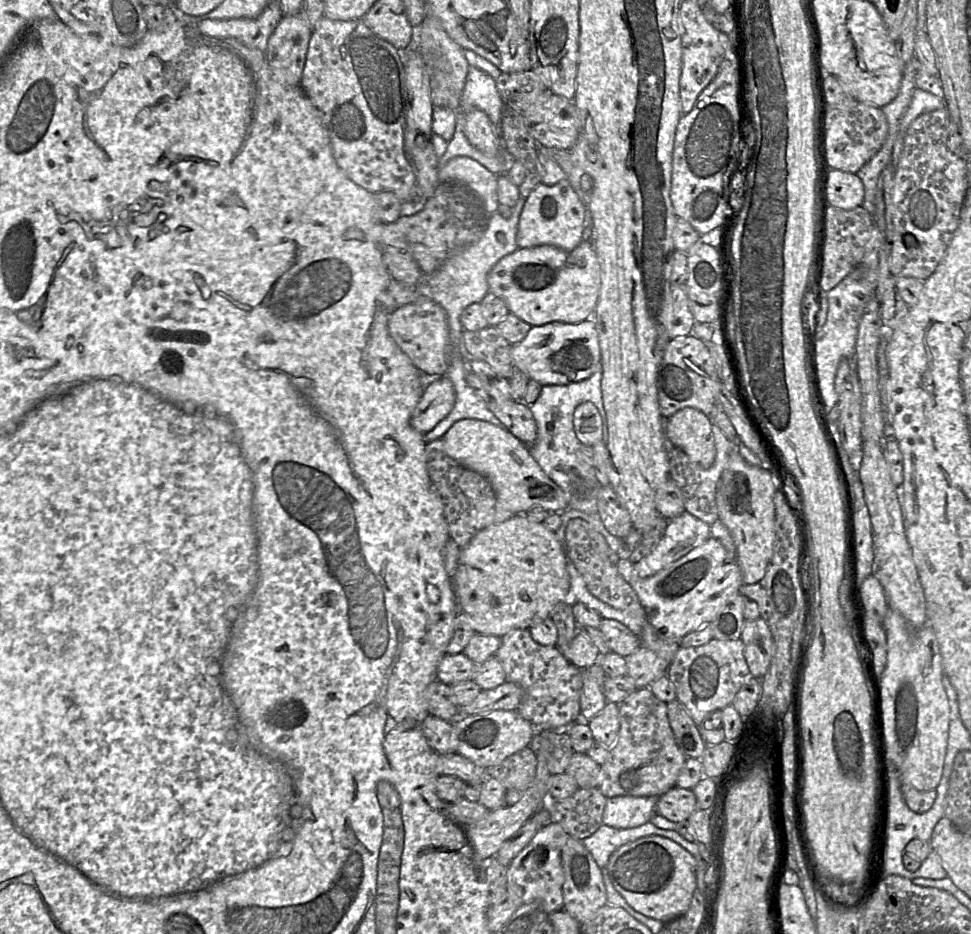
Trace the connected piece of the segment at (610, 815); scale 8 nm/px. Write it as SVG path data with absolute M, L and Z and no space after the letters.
M615 796L607 798L602 822L617 829L635 828L652 823L664 830L677 830L677 823L655 814L655 805L660 796Z

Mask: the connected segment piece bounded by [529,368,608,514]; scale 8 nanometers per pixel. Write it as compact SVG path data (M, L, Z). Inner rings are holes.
M601 368L589 378L567 385L544 385L537 400L529 405L537 425L537 438L529 446L531 456L535 459L544 473L559 486L567 497L568 509L579 510L588 514L596 514L598 510L597 495L601 484L593 466L589 466L577 457L581 443L573 426L575 408L583 402L592 402L601 417L602 442L608 441L608 423L603 407L601 392Z

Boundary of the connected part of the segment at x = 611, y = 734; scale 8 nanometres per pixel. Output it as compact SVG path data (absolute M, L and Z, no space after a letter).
M607 702L603 710L587 722L594 740L611 749L618 740L620 721L618 704Z

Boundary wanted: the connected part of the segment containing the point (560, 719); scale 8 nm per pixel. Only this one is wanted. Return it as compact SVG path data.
M514 629L501 637L501 645L494 656L505 671L506 682L514 682L523 689L523 698L516 711L535 729L563 730L563 728L568 728L580 720L582 669L570 663L557 646L540 645L533 640L528 629Z

